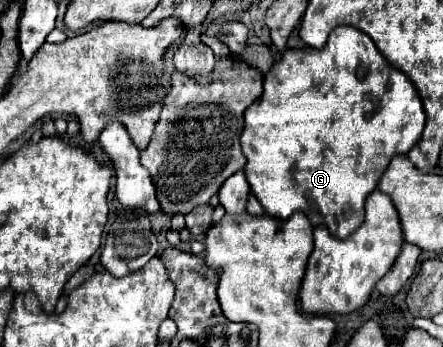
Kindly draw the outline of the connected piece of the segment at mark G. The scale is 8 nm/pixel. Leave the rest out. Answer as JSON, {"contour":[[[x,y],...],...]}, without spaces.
{"contour":[[[338,26],[330,34],[326,46],[320,48],[320,50],[314,50],[314,48],[286,50],[282,54],[282,58],[274,64],[274,68],[264,76],[264,92],[262,92],[256,108],[248,108],[244,112],[244,118],[246,118],[246,124],[244,124],[244,130],[242,130],[242,136],[240,136],[242,152],[248,160],[246,166],[244,166],[244,174],[246,174],[246,180],[252,188],[252,194],[258,198],[264,212],[274,216],[274,218],[284,220],[290,214],[302,210],[310,218],[312,226],[326,226],[330,230],[330,234],[336,236],[336,238],[348,238],[362,224],[362,220],[364,220],[364,200],[376,188],[382,172],[390,164],[390,158],[394,154],[406,154],[412,148],[412,144],[418,142],[418,138],[424,130],[424,124],[426,124],[426,116],[424,116],[420,96],[418,96],[414,84],[410,82],[410,78],[404,76],[404,72],[396,70],[394,66],[390,66],[386,62],[386,58],[380,54],[380,50],[370,40],[370,36],[366,36],[364,32],[360,32],[358,28],[352,28],[352,26]]]}

